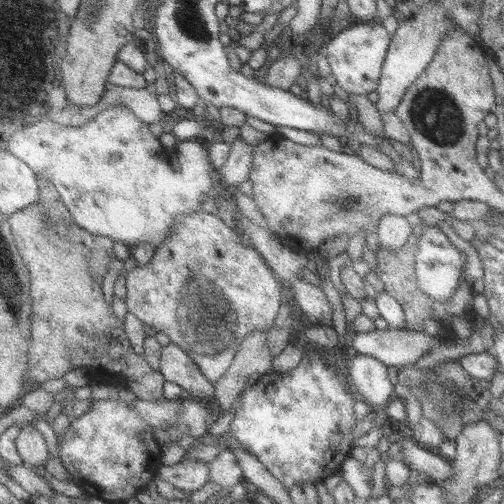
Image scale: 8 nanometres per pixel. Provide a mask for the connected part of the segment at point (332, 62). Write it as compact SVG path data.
M353 23L335 34L320 48L335 78L337 86L355 96L363 96L376 90L380 68L389 47L390 36L381 24Z

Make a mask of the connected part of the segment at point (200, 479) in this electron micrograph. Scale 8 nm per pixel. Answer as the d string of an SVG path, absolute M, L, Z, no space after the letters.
M181 459L173 465L160 465L156 476L179 490L193 494L208 482L208 463L194 459Z

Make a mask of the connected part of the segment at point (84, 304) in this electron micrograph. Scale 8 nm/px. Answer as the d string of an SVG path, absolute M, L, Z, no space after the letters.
M37 178L39 184L39 206L29 206L19 210L7 218L11 224L11 234L17 246L17 252L29 274L29 320L30 343L26 351L26 373L24 384L34 387L35 384L52 378L61 378L68 370L77 367L85 369L91 383L114 385L127 388L136 398L146 402L163 401L162 386L164 378L159 371L153 370L131 348L122 330L121 322L117 321L109 305L102 297L101 284L103 276L113 260L113 244L109 238L93 236L85 230L77 228L71 220L63 204L57 200L55 188L45 180Z

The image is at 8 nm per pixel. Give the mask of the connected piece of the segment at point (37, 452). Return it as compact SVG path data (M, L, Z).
M29 425L21 427L14 438L14 447L23 465L37 466L45 464L47 446L41 433Z

